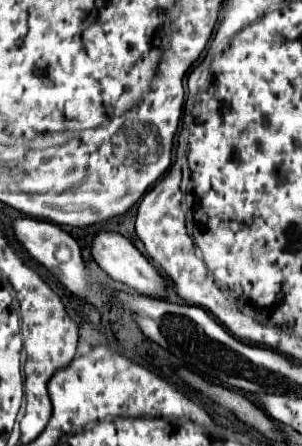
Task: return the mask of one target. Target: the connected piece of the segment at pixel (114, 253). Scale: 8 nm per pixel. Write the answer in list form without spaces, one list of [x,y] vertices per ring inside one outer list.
[[[97,232],[91,240],[91,254],[95,258],[95,262],[117,282],[123,282],[135,290],[139,290],[145,296],[163,296],[165,292],[165,284],[163,278],[159,276],[159,272],[149,264],[149,260],[131,244],[129,238],[117,234],[117,232]]]

